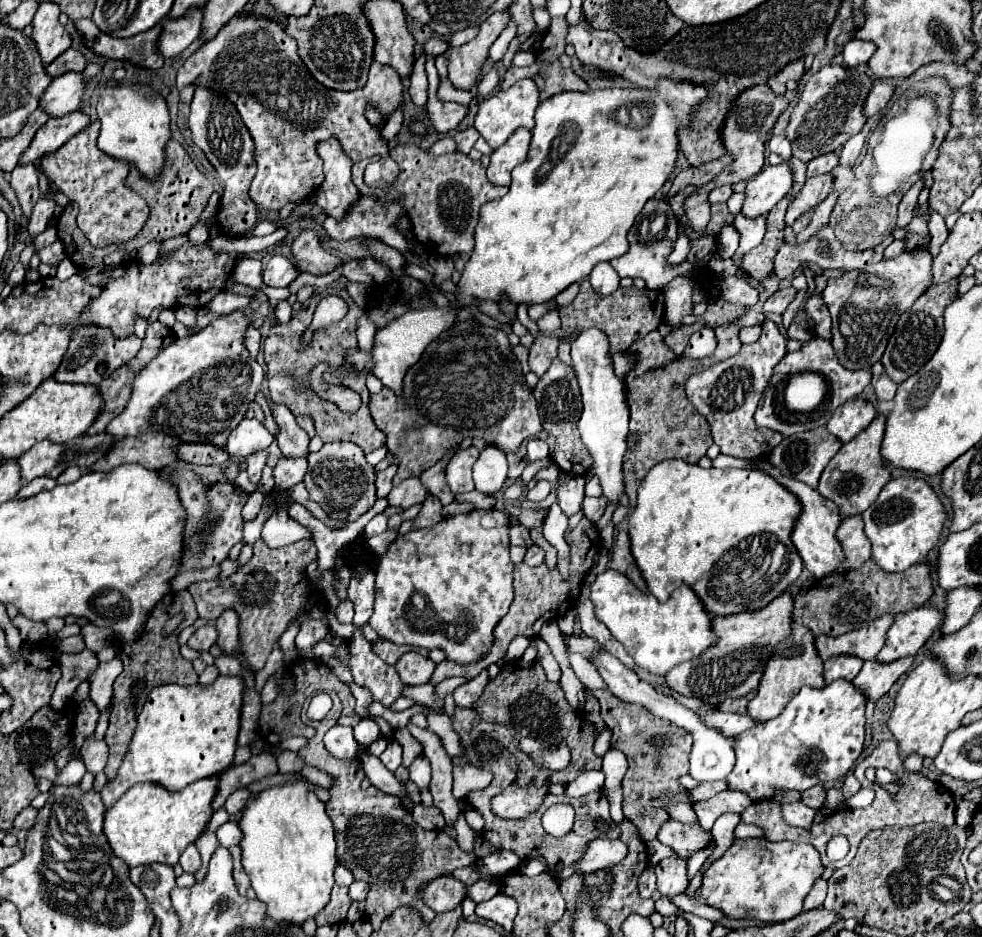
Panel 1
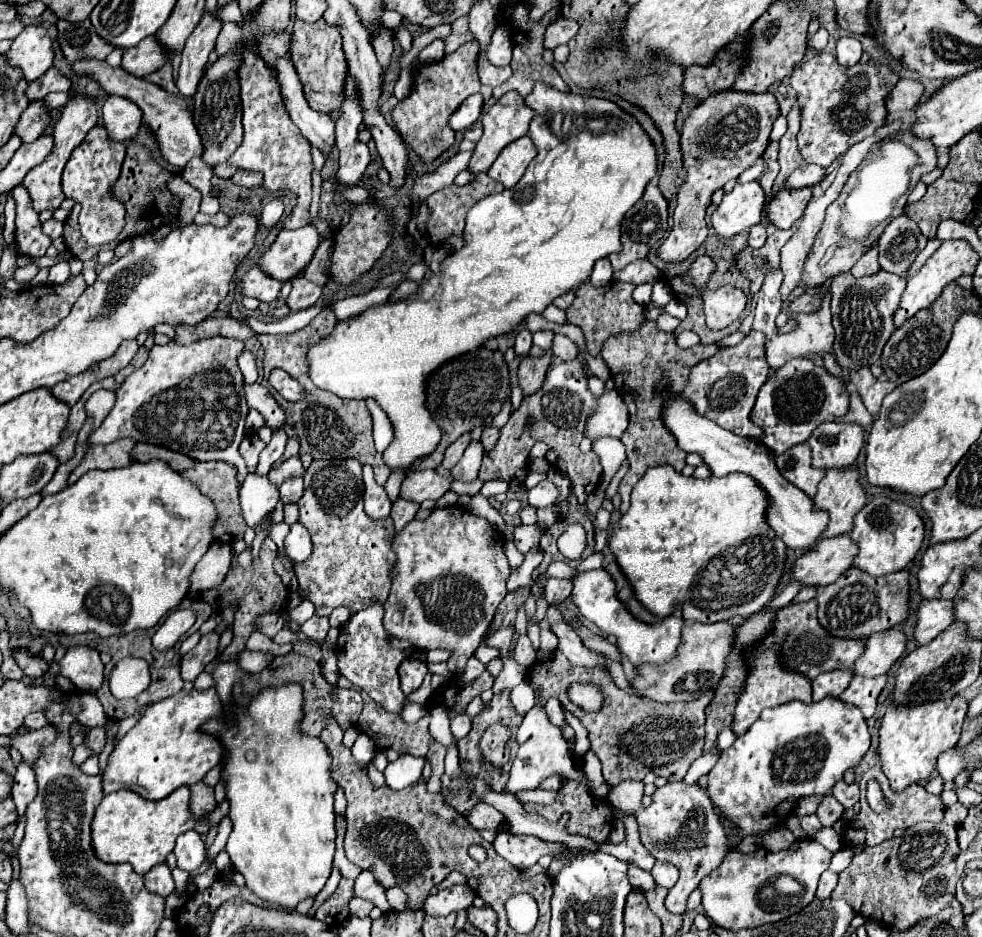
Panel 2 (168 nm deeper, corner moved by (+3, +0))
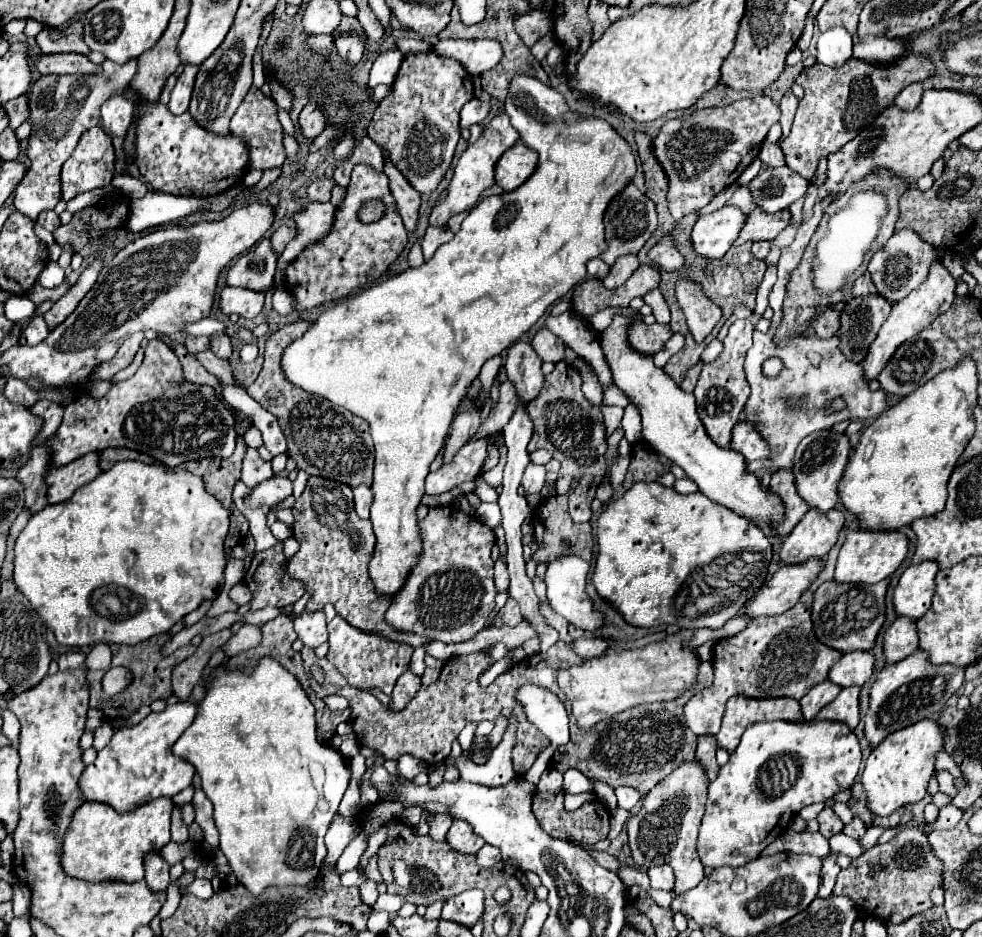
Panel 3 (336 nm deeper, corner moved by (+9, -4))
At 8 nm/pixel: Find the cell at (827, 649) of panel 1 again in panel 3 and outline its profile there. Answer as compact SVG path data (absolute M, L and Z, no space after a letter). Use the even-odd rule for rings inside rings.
M806 589L800 601L778 617L758 617L752 619L746 629L738 635L720 639L714 645L714 681L704 691L696 693L684 705L684 717L688 727L696 735L716 735L724 715L724 705L734 695L744 695L748 699L770 699L770 697L790 697L802 699L814 685L828 679L830 667L842 657L834 649L822 645L812 631L810 621L812 591Z

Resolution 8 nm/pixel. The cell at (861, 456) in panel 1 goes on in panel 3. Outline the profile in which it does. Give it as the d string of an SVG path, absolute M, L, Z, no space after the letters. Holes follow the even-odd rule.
M808 509L802 521L784 539L780 559L784 565L800 565L808 559L824 559L838 541L838 533L844 527L844 515L840 509L820 513Z

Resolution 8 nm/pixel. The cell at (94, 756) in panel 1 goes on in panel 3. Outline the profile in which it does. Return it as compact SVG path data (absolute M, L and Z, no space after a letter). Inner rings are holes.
M106 721L106 723L104 723L104 725L94 733L94 749L96 749L96 751L100 751L102 747L106 747L112 735L114 735L114 729L112 729L112 727L110 727L110 723Z

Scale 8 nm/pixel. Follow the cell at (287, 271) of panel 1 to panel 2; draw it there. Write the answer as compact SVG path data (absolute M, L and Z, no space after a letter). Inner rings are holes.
M254 265L250 271L242 275L242 295L256 297L264 303L270 303L278 297L284 281L276 281L268 277L258 265Z

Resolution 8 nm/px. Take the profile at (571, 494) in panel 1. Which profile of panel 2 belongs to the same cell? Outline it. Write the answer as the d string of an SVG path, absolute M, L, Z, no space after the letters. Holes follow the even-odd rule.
M542 481L534 489L528 491L528 503L534 505L536 509L554 507L558 497L560 497L560 489L552 481Z

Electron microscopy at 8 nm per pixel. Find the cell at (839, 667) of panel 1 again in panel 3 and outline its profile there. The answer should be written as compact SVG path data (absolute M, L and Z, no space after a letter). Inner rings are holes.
M824 681L820 685L816 685L814 689L810 689L802 699L800 699L800 709L802 709L802 717L806 721L810 721L822 707L826 707L830 701L836 699L836 695L840 693L840 687Z

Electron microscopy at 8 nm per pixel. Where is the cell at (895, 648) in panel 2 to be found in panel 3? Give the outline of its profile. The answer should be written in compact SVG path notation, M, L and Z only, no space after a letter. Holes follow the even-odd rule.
M854 651L840 657L840 661L830 669L828 679L840 687L862 687L872 675L874 655L870 651Z

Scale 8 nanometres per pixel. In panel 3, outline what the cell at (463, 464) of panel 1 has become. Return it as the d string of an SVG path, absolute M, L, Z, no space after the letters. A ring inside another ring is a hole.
M472 441L466 443L450 463L444 463L438 471L428 473L426 477L426 493L428 495L440 495L450 491L452 487L464 483L464 481L474 481L480 475L482 463L488 455L488 441Z

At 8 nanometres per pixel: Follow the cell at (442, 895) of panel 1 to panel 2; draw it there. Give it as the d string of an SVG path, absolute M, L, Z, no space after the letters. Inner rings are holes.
M454 885L450 889L442 889L436 895L430 895L424 903L424 911L428 915L448 915L458 913L460 909L466 909L472 905L476 893L468 885Z

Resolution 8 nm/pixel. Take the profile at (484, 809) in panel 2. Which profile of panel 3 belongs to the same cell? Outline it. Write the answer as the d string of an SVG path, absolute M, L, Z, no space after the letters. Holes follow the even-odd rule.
M454 821L452 827L448 829L446 841L450 847L454 847L454 851L458 853L466 853L466 855L476 855L478 849L484 845L474 833L472 827L466 821Z

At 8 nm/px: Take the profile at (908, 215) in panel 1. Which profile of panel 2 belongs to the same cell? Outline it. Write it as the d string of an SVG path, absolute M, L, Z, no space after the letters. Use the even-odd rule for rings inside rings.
M900 215L892 219L878 241L880 267L890 273L906 275L914 257L926 247L926 241L928 239L910 217Z

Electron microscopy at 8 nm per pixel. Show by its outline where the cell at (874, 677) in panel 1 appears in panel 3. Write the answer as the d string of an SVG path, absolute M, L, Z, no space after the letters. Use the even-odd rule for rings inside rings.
M860 687L842 689L840 695L814 717L814 721L840 721L840 723L846 723L850 729L854 729L860 721L858 693L860 693Z

